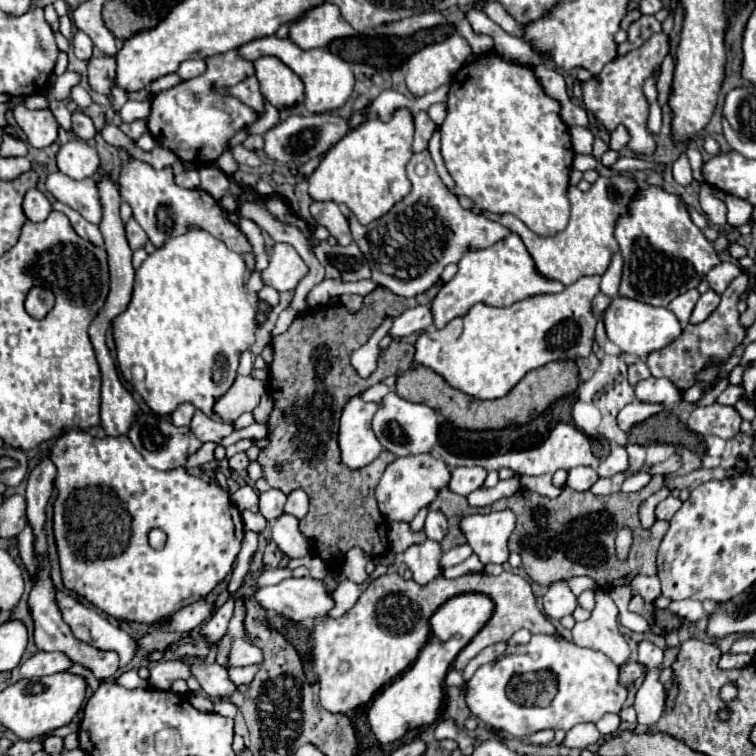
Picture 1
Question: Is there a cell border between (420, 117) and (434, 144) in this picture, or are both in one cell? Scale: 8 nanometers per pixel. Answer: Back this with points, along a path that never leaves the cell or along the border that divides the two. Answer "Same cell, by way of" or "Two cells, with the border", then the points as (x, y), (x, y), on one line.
Two cells, with the border (428, 149), (429, 141), (433, 135), (433, 132), (435, 131), (435, 127), (437, 126)

